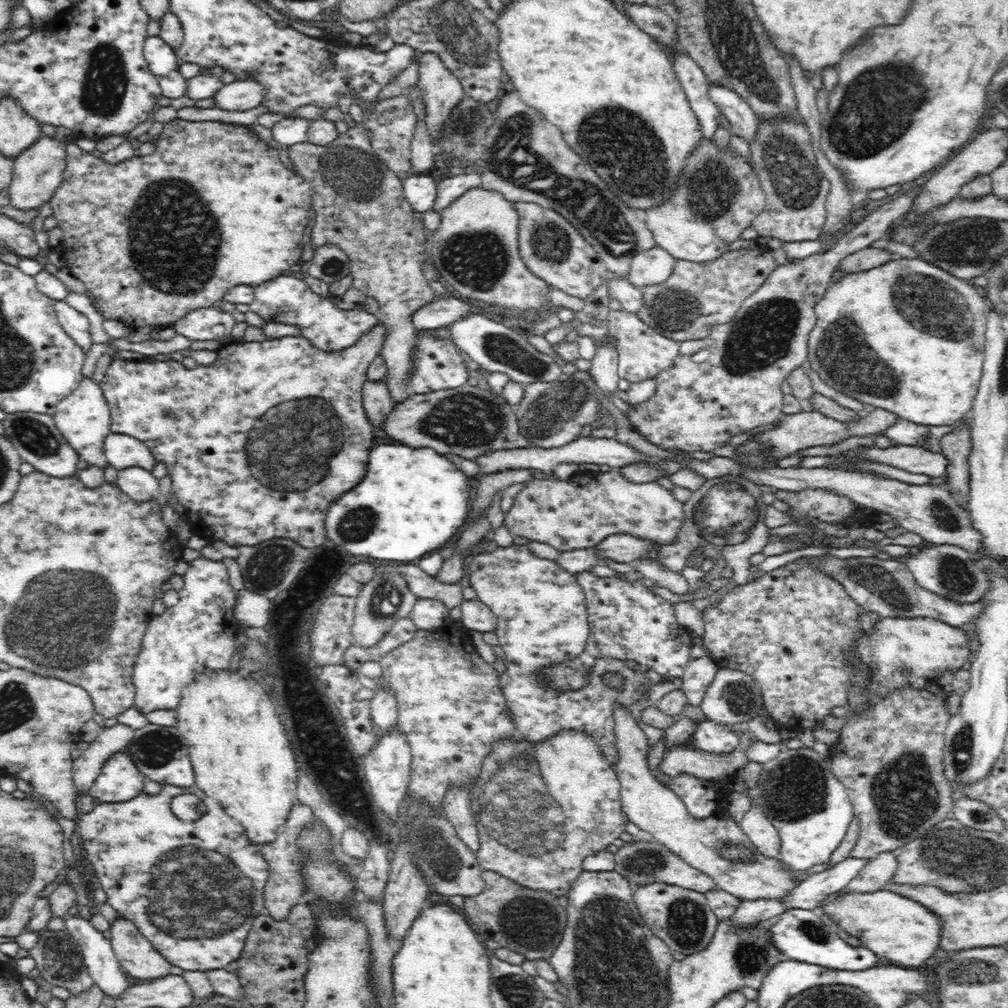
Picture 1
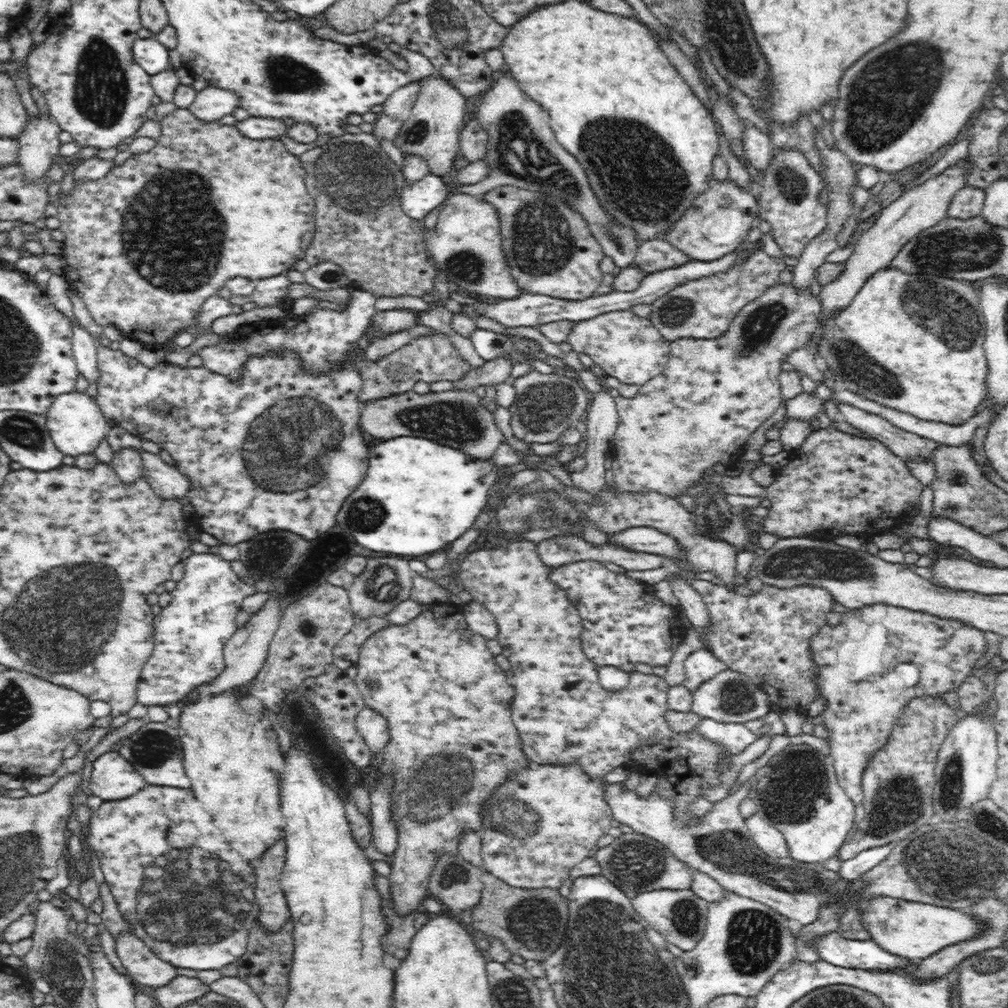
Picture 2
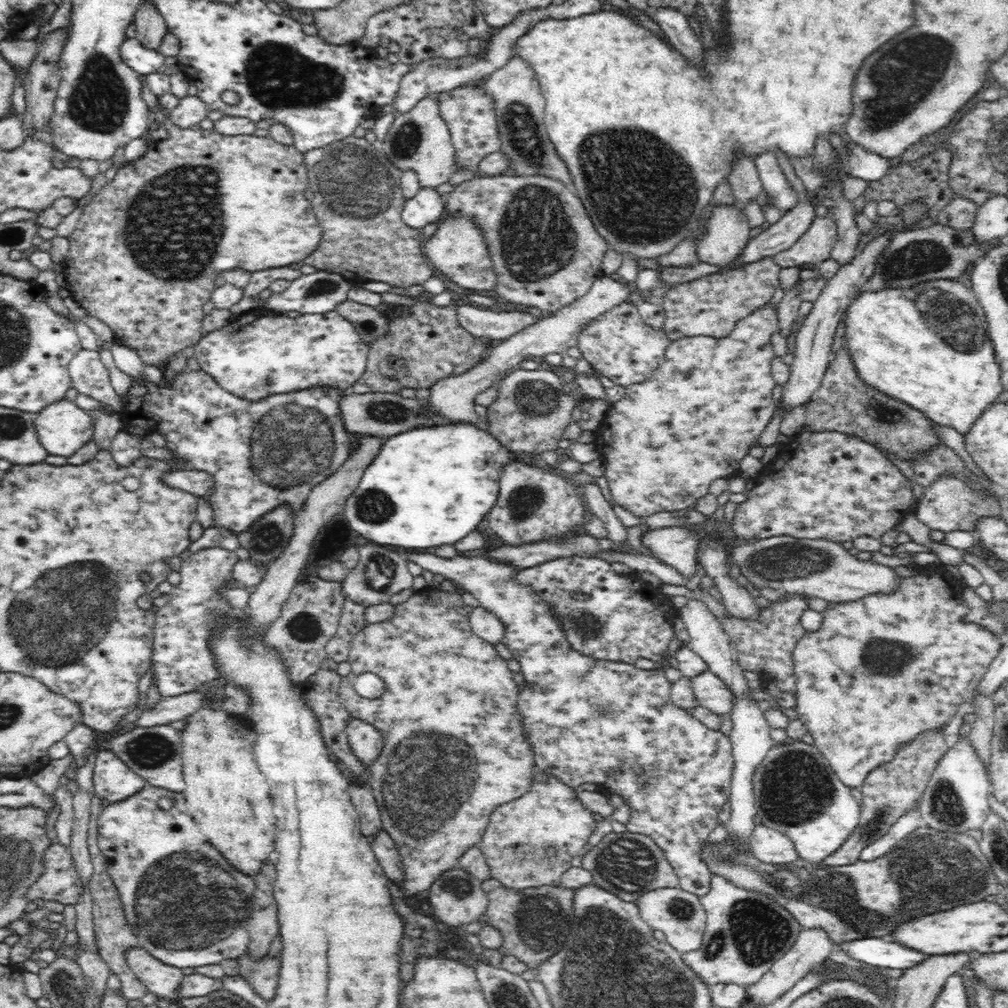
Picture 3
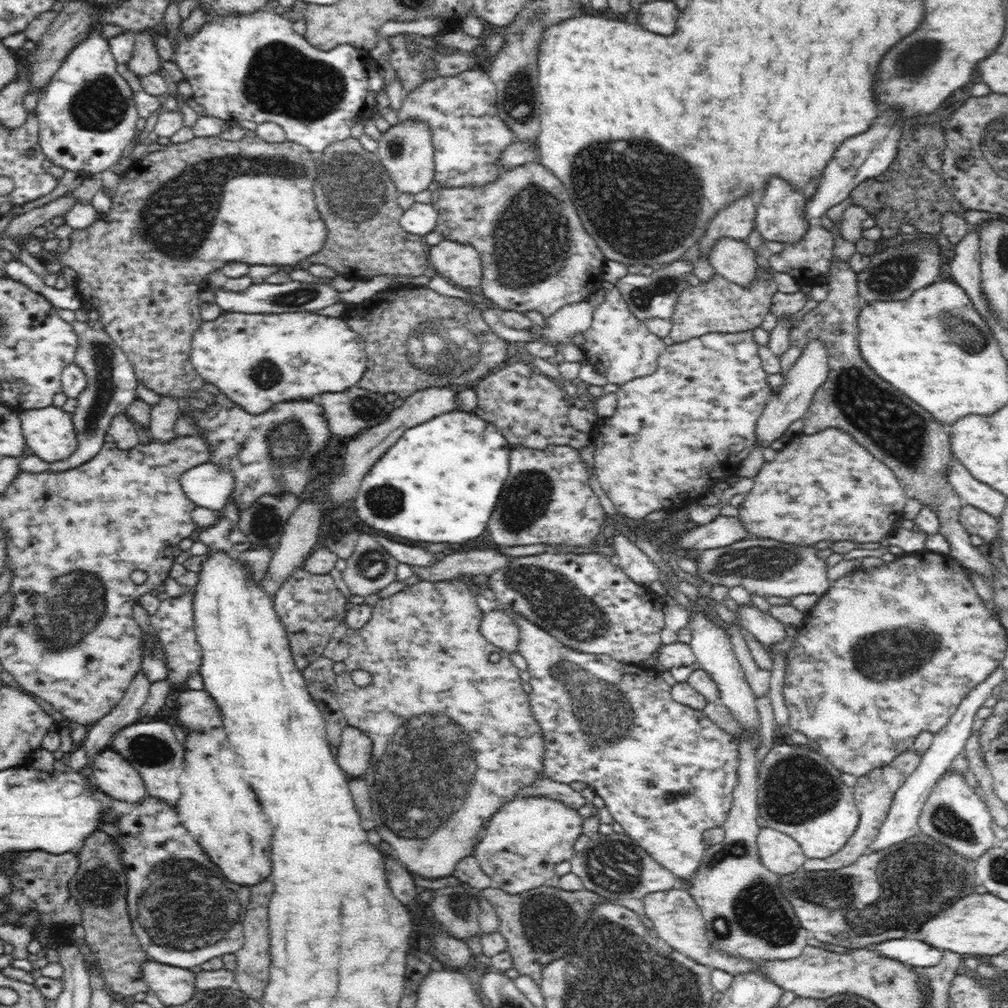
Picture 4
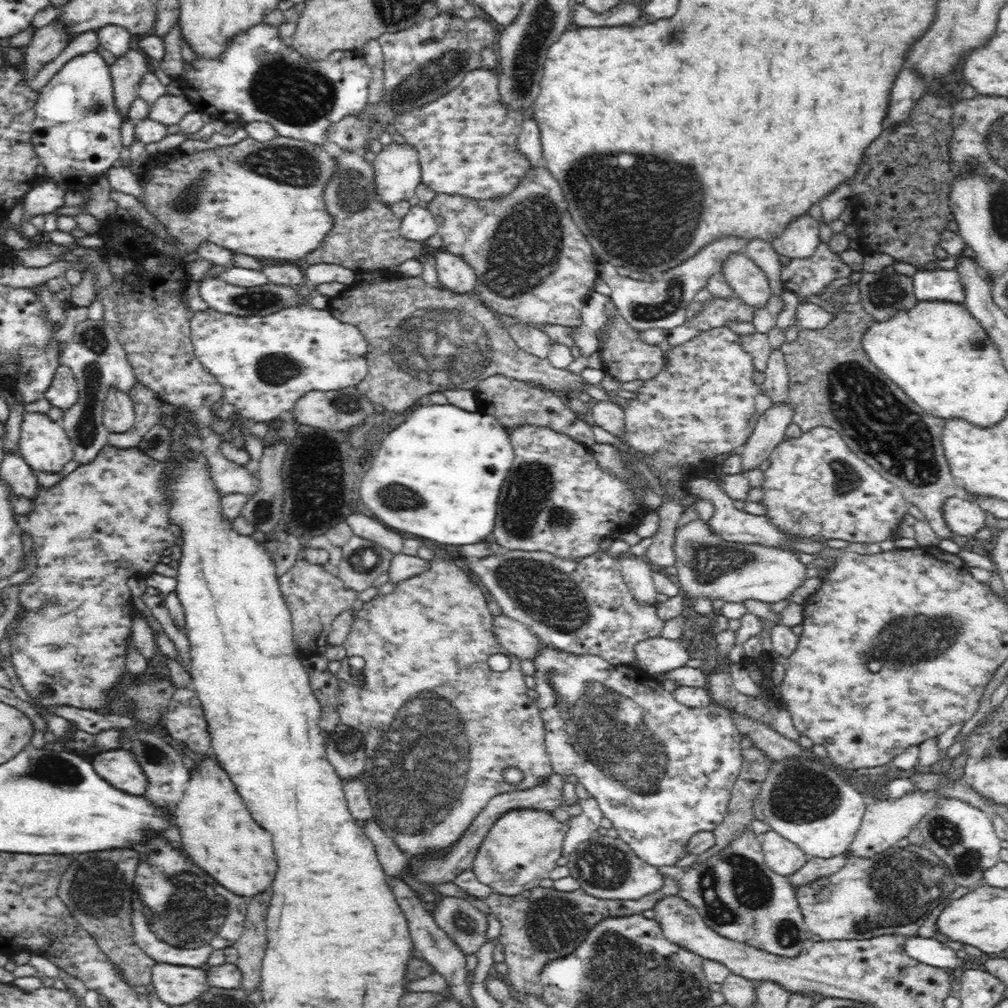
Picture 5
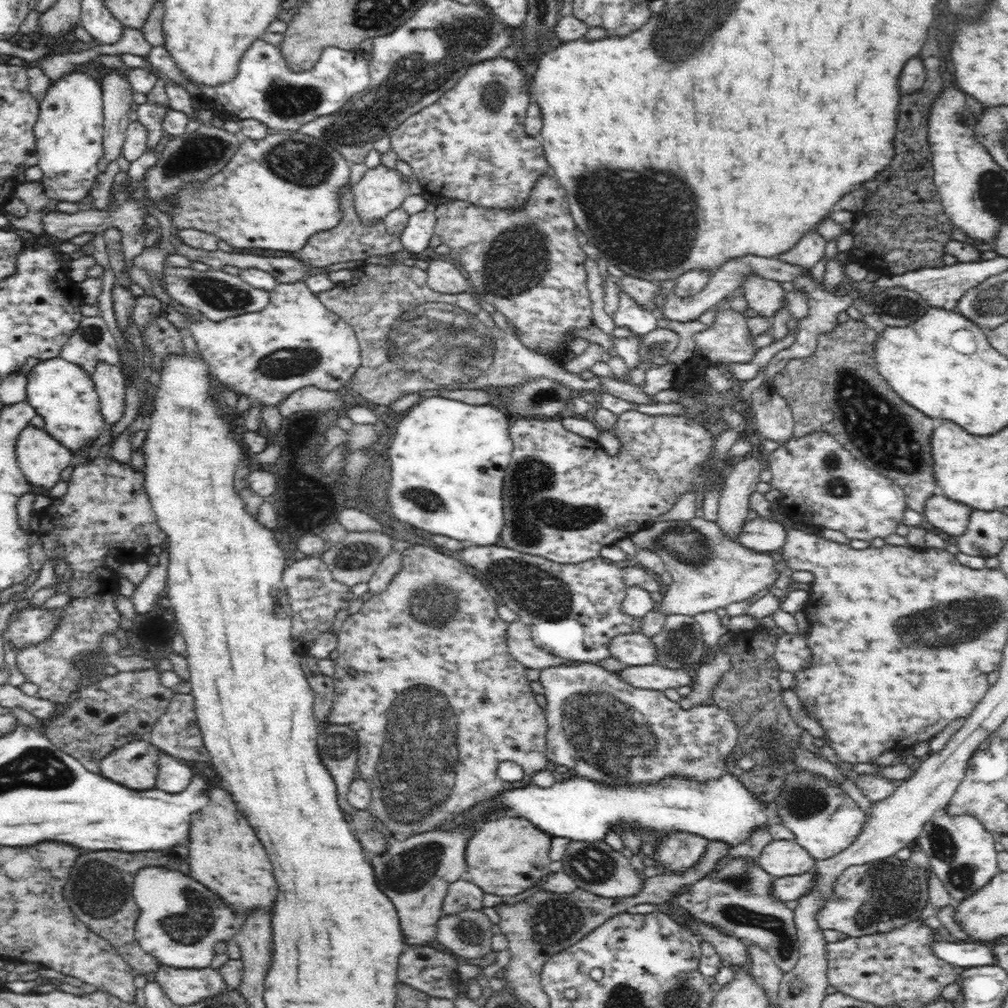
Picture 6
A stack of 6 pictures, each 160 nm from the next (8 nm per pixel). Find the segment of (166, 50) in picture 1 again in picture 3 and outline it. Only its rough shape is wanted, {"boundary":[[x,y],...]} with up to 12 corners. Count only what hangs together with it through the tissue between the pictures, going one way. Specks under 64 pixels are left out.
{"boundary":[[128,37],[123,63],[144,76],[163,70],[165,56]]}

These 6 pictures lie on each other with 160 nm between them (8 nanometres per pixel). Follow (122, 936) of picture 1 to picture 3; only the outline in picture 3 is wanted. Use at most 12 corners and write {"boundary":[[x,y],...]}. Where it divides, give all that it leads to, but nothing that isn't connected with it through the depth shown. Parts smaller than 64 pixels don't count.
{"boundary":[[140,946],[125,957],[149,992],[167,1000],[185,976]]}

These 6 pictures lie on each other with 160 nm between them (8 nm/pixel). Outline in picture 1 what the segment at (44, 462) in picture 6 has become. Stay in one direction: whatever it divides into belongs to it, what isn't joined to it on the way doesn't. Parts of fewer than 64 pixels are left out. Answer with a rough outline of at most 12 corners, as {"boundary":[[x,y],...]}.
{"boundary":[[84,377],[52,417],[82,460],[108,465],[111,414],[102,389]]}

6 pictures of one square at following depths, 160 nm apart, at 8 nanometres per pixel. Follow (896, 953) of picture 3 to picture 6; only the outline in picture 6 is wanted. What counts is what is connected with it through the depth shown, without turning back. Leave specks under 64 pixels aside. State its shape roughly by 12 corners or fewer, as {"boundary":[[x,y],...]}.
{"boundary":[[936,941],[932,953],[958,970],[996,965],[980,941]]}

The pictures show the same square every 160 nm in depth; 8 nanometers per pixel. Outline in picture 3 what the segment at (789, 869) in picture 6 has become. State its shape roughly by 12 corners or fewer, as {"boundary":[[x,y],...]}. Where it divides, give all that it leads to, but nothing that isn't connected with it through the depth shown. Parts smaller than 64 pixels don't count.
{"boundary":[[754,826],[748,845],[767,865],[798,858],[788,836]]}

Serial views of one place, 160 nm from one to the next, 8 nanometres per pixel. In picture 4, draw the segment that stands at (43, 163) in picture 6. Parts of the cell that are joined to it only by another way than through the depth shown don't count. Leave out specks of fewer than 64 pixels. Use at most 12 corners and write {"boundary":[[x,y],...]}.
{"boundary":[[103,22],[41,92],[38,143],[108,170],[140,119]]}

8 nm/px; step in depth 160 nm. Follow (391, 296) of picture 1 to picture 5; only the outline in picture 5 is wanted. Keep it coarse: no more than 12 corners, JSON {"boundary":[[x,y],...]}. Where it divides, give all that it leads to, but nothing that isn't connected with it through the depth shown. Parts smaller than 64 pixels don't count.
{"boundary":[[334,161],[334,226],[308,264],[391,271],[424,254],[380,201],[370,163]]}

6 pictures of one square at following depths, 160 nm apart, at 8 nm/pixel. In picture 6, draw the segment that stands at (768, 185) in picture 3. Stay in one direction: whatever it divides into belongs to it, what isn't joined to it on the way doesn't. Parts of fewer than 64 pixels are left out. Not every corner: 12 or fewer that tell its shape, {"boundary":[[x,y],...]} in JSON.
{"boundary":[[810,230],[777,258],[810,270],[824,258],[827,240]]}

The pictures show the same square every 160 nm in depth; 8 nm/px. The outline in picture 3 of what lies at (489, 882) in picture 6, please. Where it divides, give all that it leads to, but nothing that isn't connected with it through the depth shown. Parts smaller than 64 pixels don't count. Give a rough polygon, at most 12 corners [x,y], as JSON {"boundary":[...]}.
{"boundary":[[551,776],[498,806],[478,845],[491,878],[554,886],[598,830]]}

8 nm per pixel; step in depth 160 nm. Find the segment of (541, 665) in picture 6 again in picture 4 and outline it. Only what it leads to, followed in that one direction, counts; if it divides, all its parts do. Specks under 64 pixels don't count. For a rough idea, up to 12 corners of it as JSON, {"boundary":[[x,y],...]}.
{"boundary":[[498,608],[484,613],[480,631],[497,649],[518,652],[520,630]]}

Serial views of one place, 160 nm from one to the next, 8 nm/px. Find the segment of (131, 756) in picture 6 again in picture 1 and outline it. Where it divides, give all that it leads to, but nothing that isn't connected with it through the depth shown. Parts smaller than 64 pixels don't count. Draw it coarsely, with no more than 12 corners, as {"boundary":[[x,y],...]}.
{"boundary":[[113,754],[86,791],[102,803],[142,792],[145,776]]}

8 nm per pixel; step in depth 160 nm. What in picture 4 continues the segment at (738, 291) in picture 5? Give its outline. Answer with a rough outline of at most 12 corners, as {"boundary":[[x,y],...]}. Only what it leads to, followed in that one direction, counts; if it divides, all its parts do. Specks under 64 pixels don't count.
{"boundary":[[720,238],[707,259],[738,286],[756,278],[755,252],[744,240]]}

